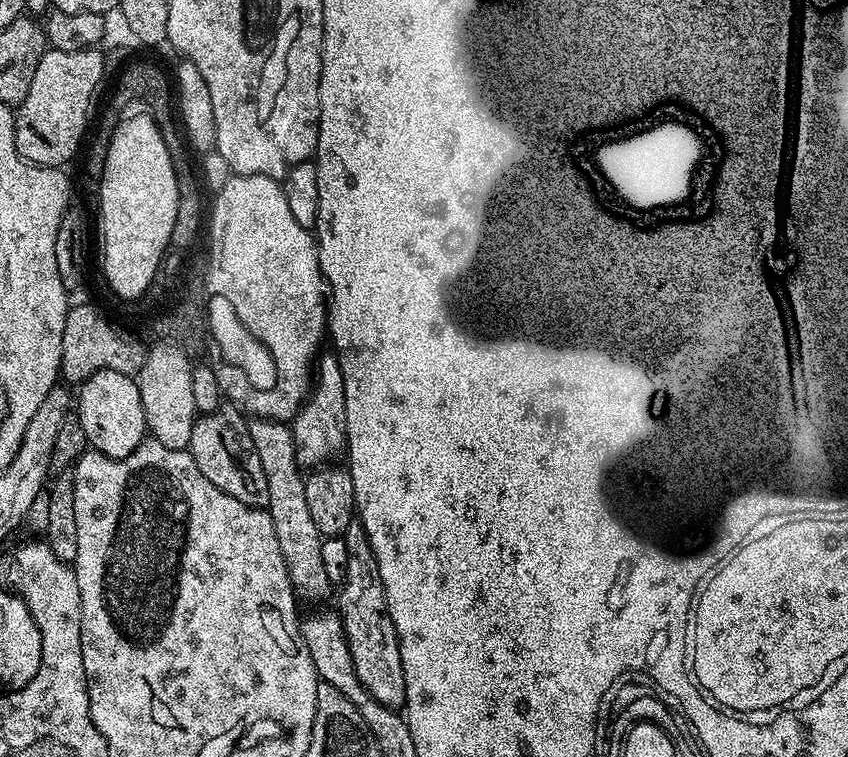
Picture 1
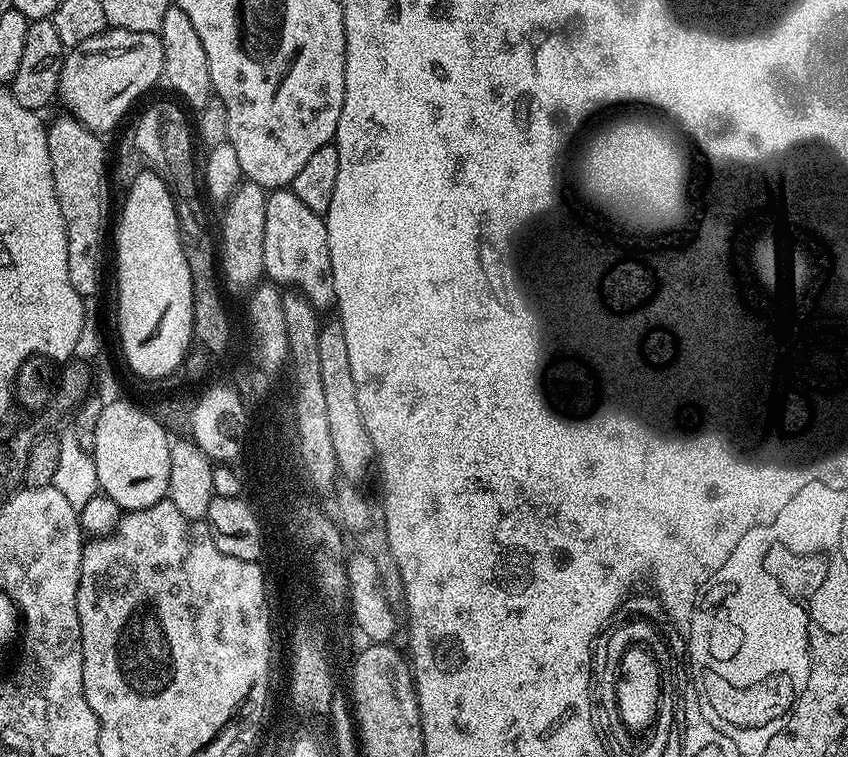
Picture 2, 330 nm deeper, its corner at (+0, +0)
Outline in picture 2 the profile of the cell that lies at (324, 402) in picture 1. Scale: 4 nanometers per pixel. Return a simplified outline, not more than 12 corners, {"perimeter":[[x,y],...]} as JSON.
{"perimeter":[[291,187],[268,192],[264,276],[335,305],[328,226]]}

